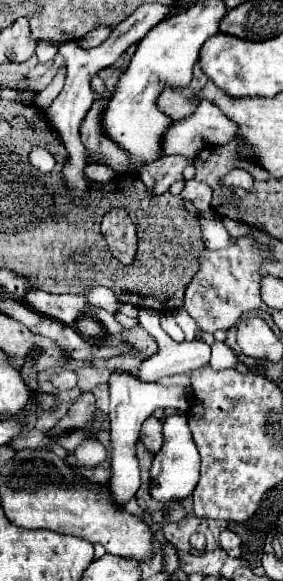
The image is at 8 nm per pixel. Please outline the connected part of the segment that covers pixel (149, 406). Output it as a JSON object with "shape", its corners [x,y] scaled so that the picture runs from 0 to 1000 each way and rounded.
{"shape":[[[435,635],[392,639],[385,680],[392,680],[385,721],[392,721],[392,766],[399,766],[385,838],[399,838],[399,855],[413,855],[413,869],[442,869],[463,855],[477,855],[498,833],[495,807],[477,787],[477,762],[491,756],[498,728],[562,701],[661,707],[675,697],[675,680],[647,666],[576,666],[562,659],[512,659],[470,642]]]}

